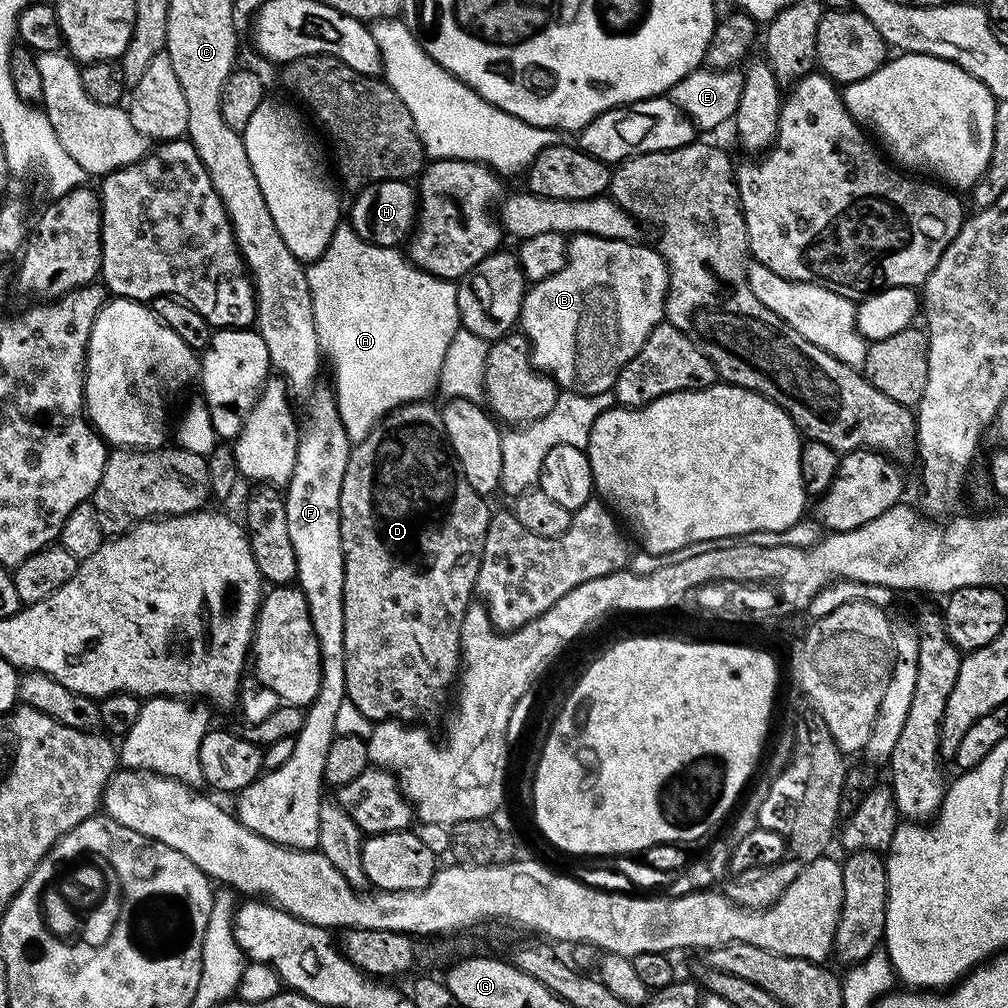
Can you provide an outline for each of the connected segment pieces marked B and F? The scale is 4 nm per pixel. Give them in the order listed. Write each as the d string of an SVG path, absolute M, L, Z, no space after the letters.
M573 235L568 240L568 261L558 270L558 274L550 274L550 278L535 281L525 291L520 319L518 321L519 331L528 340L528 347L532 350L532 364L540 372L545 372L551 376L556 387L565 392L577 392L583 396L593 396L603 392L611 392L622 366L642 350L650 330L658 326L665 319L664 299L668 293L668 267L664 265L664 260L655 247L647 248L641 242L631 240L611 240L610 238L598 238L597 236L577 236Z
M317 387L308 404L308 425L303 425L300 444L296 447L294 474L290 474L286 491L283 493L286 506L286 527L290 529L290 542L294 545L294 558L298 558L296 580L300 593L306 598L308 617L320 647L320 685L318 694L307 705L300 733L294 738L294 751L282 766L267 769L250 786L243 788L235 797L234 815L254 834L286 848L315 849L318 845L318 810L322 803L320 791L325 791L324 767L330 742L337 735L335 719L338 709L346 698L346 650L344 649L344 555L340 534L338 498L342 492L342 477L346 474L346 462L353 450L353 443L342 426L338 414L336 394L331 387Z

